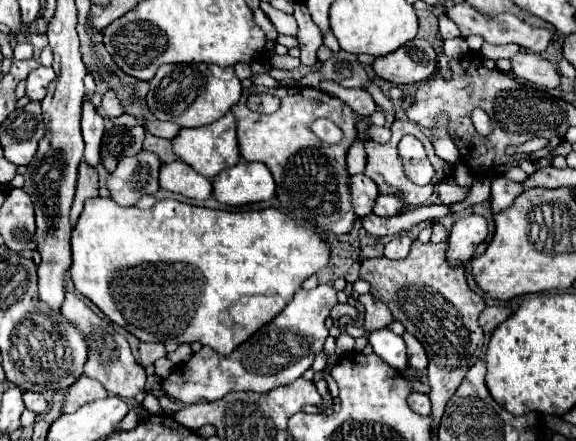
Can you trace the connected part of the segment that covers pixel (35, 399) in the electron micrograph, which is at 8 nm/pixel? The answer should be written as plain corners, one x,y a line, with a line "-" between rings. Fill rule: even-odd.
26,391
24,393
24,403
26,403
26,409
34,411
34,413
44,413
48,409
48,401
44,399
44,395
40,393
30,393

